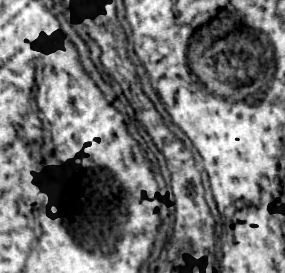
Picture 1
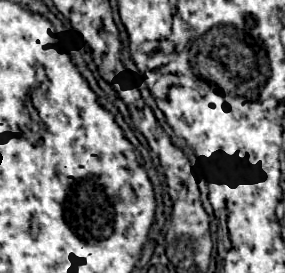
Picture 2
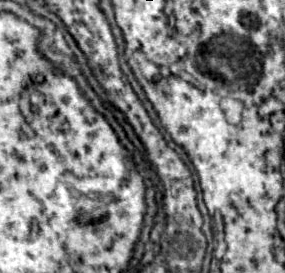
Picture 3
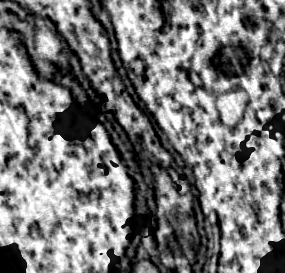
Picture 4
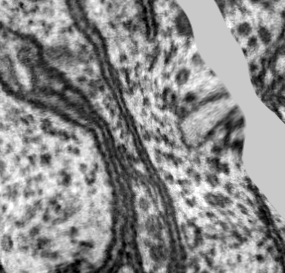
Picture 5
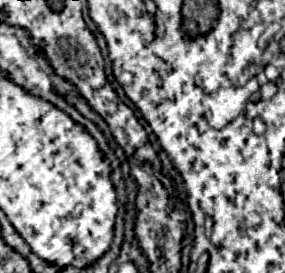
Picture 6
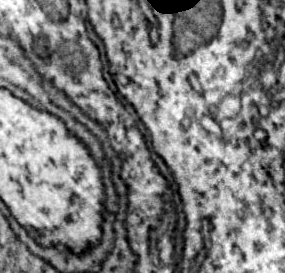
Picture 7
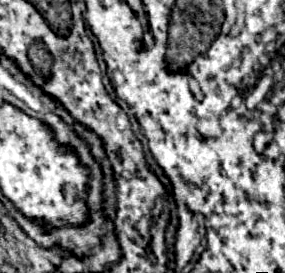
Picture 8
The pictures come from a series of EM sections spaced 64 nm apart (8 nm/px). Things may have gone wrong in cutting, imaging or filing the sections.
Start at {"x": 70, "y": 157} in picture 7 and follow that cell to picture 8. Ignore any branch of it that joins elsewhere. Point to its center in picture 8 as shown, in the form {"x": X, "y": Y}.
{"x": 44, "y": 180}

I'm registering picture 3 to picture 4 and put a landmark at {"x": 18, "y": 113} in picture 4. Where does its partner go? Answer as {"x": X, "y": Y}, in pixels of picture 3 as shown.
{"x": 18, "y": 113}

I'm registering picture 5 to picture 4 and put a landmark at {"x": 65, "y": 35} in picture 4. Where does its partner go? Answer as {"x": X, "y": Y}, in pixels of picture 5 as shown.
{"x": 51, "y": 43}

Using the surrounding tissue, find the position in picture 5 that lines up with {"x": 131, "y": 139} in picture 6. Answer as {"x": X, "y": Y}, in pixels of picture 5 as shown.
{"x": 120, "y": 145}

